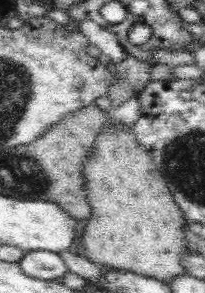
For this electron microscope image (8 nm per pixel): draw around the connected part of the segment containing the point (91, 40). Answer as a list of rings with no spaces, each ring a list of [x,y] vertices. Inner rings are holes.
[[[76,21],[80,23],[80,30],[87,38],[87,44],[96,46],[100,52],[110,57],[111,64],[118,65],[127,58],[128,52],[120,44],[117,35],[108,28],[102,28],[94,21]]]

